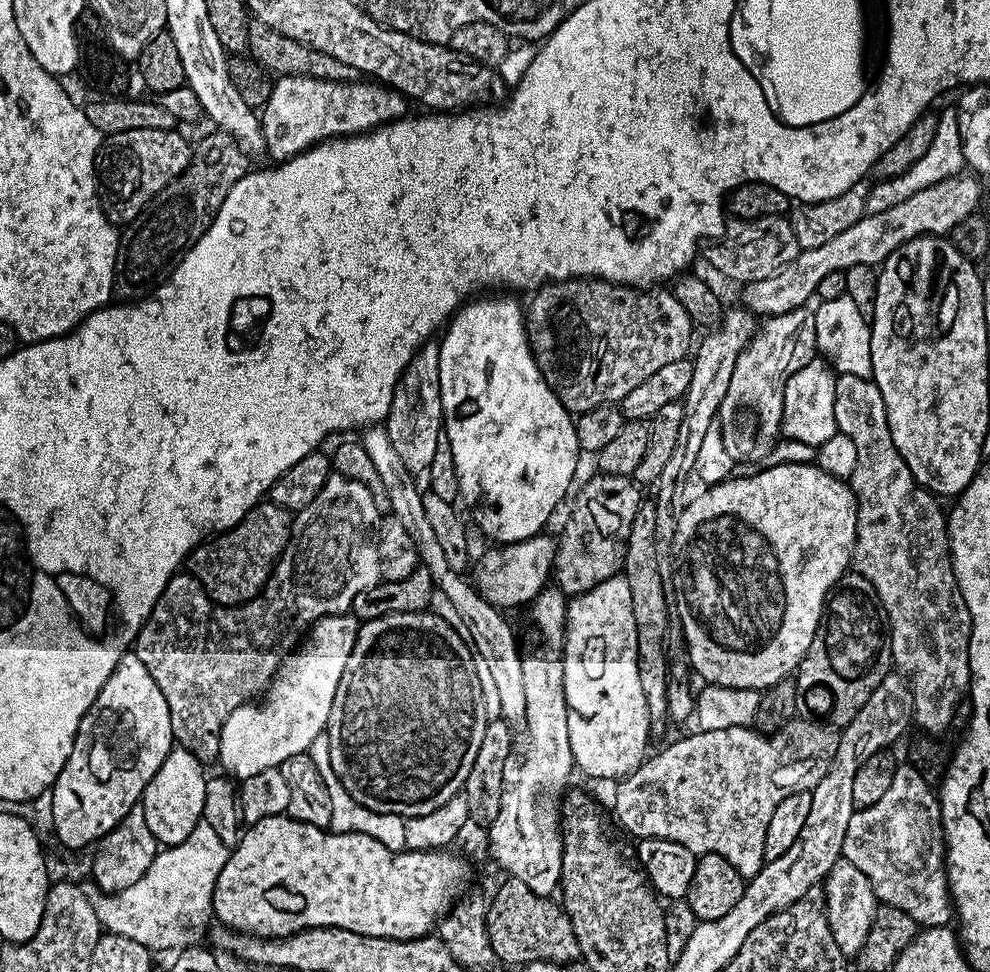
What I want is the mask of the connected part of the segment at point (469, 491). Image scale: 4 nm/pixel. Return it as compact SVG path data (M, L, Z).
M496 294L493 300L480 300L484 298L476 298L471 302L465 303L463 307L459 309L453 315L450 323L447 325L448 333L445 334L444 340L439 341L440 346L440 397L442 398L442 410L444 411L444 433L450 438L450 454L454 454L454 466L458 470L458 482L460 483L460 495L461 497L468 498L468 496L473 496L476 499L476 520L480 523L480 528L485 532L486 535L492 539L492 542L495 542L497 545L502 544L513 544L519 540L525 540L531 536L539 536L545 531L544 523L552 516L552 511L559 506L560 503L564 500L564 495L568 492L568 487L572 484L572 479L576 476L576 459L582 456L580 447L578 446L578 434L576 433L576 422L573 416L573 413L566 410L566 406L562 406L562 402L558 402L558 398L554 394L554 390L550 390L550 386L542 378L542 374L538 370L536 365L536 360L532 357L532 348L528 345L528 333L526 331L526 312L516 300L511 300L511 295L508 294Z

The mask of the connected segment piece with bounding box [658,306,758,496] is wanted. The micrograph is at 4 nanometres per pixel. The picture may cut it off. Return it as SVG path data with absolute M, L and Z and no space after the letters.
M742 306L729 307L715 328L707 331L700 344L697 343L692 356L690 386L681 404L683 406L681 429L678 430L677 443L673 453L659 478L659 485L672 496L683 494L688 478L695 473L699 452L704 436L713 426L720 410L722 399L730 386L731 375L737 365L741 350L748 346L758 331L758 320L748 309Z

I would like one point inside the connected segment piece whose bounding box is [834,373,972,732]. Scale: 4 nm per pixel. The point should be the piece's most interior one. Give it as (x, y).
(902, 547)

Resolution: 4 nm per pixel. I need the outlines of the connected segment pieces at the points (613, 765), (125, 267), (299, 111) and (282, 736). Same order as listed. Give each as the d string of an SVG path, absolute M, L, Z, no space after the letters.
M611 576L606 582L594 586L590 591L581 596L568 600L568 623L564 625L564 650L562 653L564 662L564 692L565 702L568 704L570 750L572 759L577 769L581 768L588 776L597 776L600 780L619 781L629 776L637 766L644 763L646 751L644 747L648 744L648 699L642 694L642 682L638 682L638 638L634 630L634 606L630 598L630 582L627 576Z
M212 130L209 136L202 137L200 145L197 143L193 147L192 157L186 170L182 170L182 174L178 174L178 178L170 182L170 186L163 188L120 232L120 245L116 259L117 285L123 286L127 280L141 280L144 284L150 283L151 280L156 280L155 282L167 280L184 253L194 246L194 242L198 242L198 238L202 238L202 234L206 234L217 210L222 206L222 202L226 202L226 194L230 194L234 182L238 182L249 172L250 164L248 163L250 163L248 153L243 152L236 145L236 141L230 134Z
M281 76L272 85L270 98L264 107L259 109L264 152L272 155L276 162L283 162L312 148L324 140L334 136L354 136L357 132L371 132L381 124L389 124L392 120L401 119L408 106L405 97L379 82L369 82L364 78L355 80L323 80L309 76Z
M351 614L324 616L321 620L317 620L307 633L308 641L297 652L289 651L281 659L280 669L273 676L263 697L264 704L252 702L243 704L241 708L230 714L230 718L226 718L220 731L218 764L225 768L221 769L229 777L243 782L254 774L262 774L262 770L279 768L282 762L286 762L286 758L294 758L294 754L307 752L314 738L318 738L318 734L328 727L330 706L334 706L334 694L338 690L342 670L346 670L346 658L350 658L350 650L354 650L357 631L358 621Z

